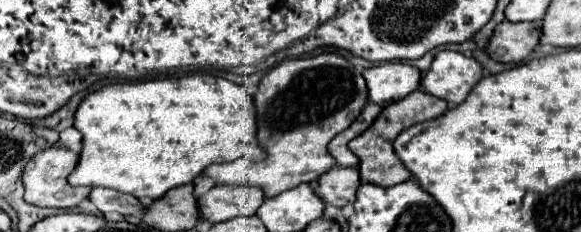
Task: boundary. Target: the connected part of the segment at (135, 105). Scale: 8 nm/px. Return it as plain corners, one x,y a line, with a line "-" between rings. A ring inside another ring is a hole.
206,73
188,74
181,78
165,77
144,83
114,83
86,95
74,115
74,127
82,135
82,151
78,165
68,175
70,185
88,181
96,185
86,187
108,187
120,193
136,195
140,201
160,199
168,189
192,183
208,165
228,163
238,158
251,161
251,149
243,149
242,137
246,123
254,125
254,159
262,159
264,151
256,141
256,111
252,97
236,83
224,77
212,77

